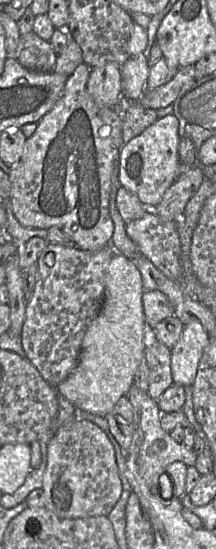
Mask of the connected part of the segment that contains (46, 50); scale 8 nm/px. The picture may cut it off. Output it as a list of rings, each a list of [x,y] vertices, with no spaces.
[[[34,31],[21,36],[18,61],[28,70],[47,73],[54,71],[58,54],[50,41]]]

